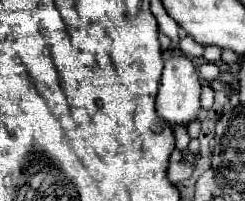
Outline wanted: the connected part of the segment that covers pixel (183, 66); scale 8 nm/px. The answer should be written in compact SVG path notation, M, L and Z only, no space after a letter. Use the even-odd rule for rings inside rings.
M186 55L166 59L156 111L170 125L188 125L200 113L200 75Z

